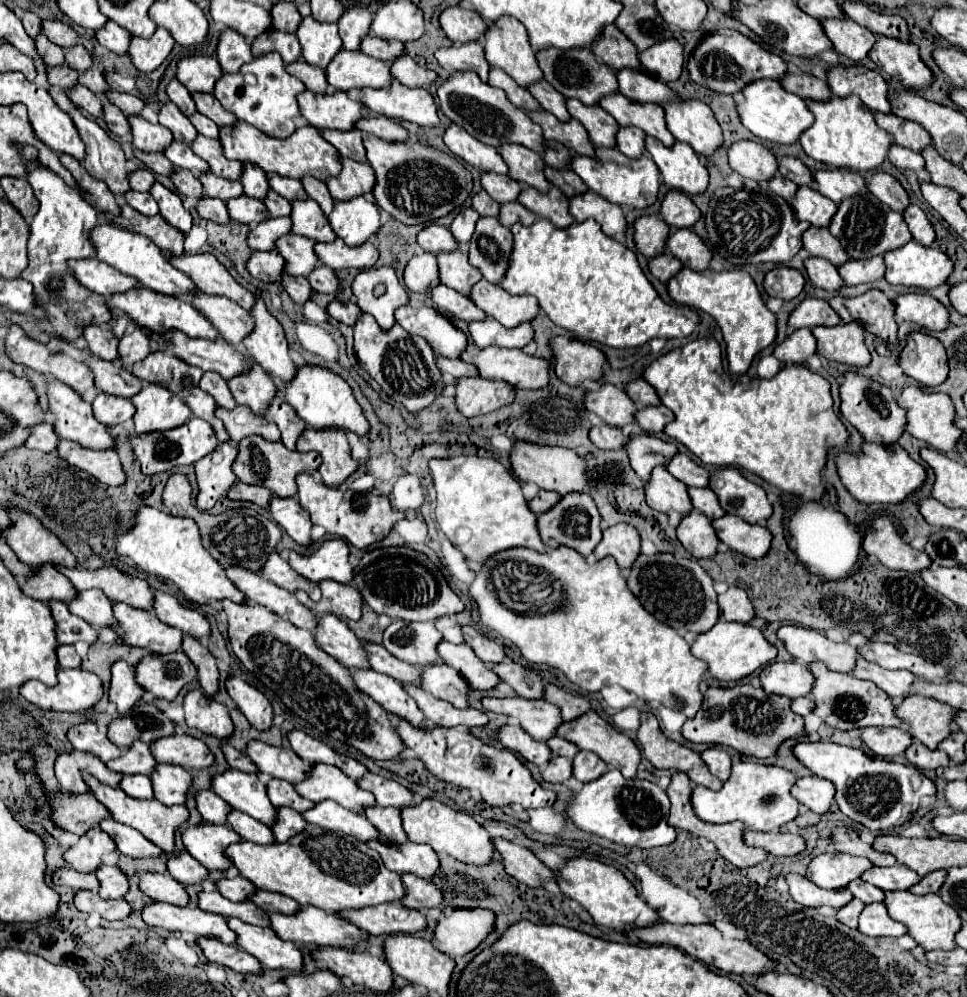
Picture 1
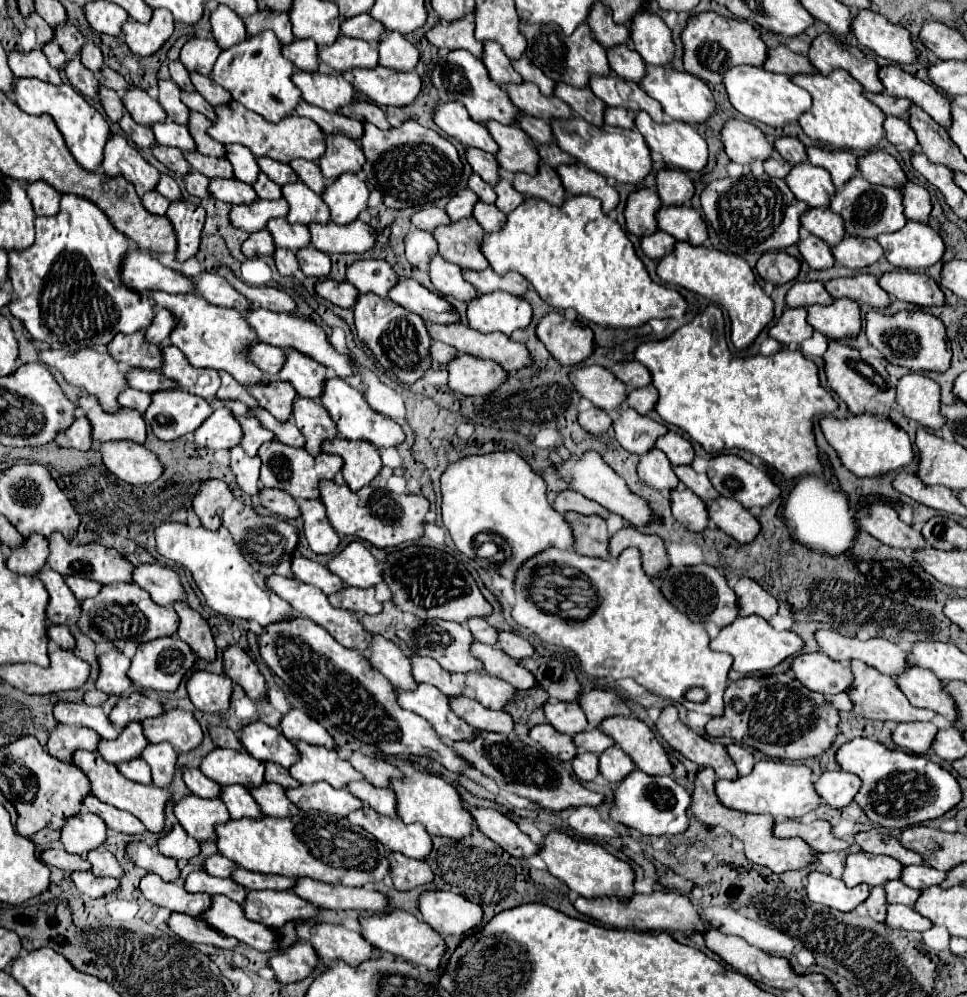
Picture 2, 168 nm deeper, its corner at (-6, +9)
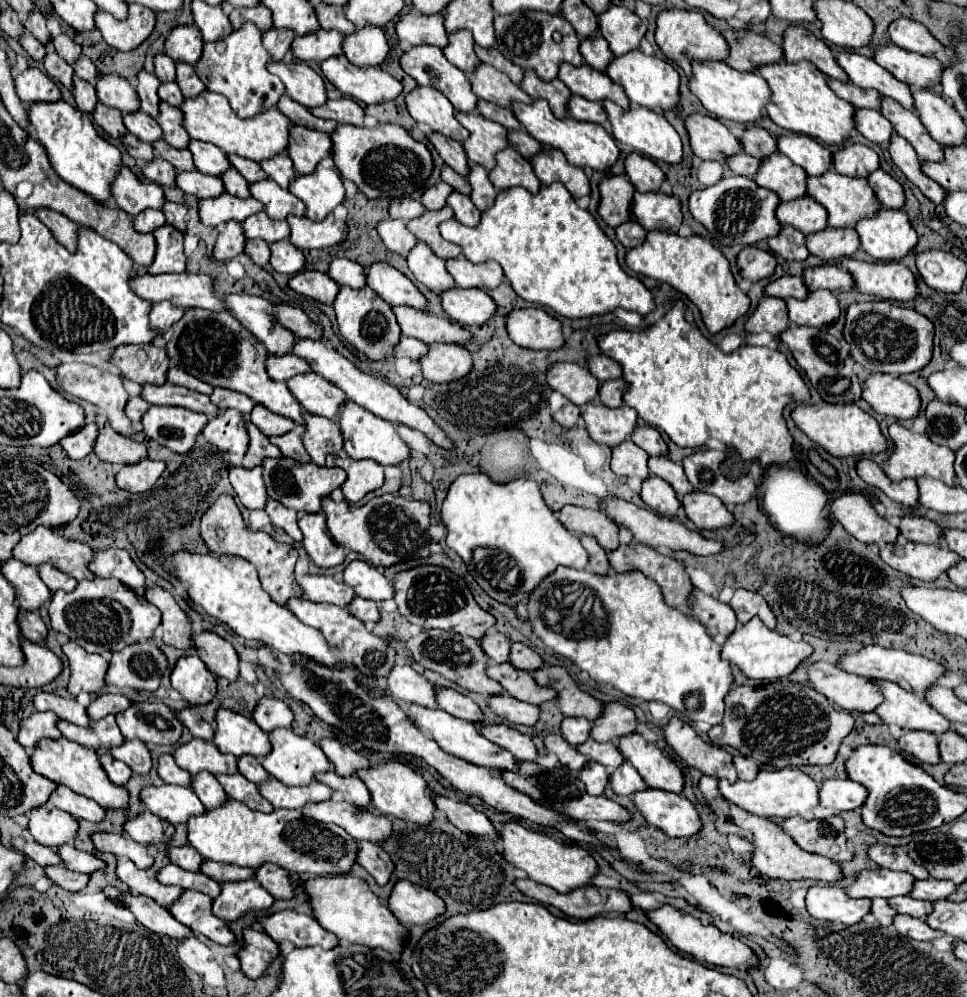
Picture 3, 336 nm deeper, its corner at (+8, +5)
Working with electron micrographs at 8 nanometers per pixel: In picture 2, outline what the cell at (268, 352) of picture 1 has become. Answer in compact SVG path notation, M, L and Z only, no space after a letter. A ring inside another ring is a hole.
M285 348L285 362L277 376L279 380L291 382L299 396L319 398L323 382L327 380L327 370L299 350Z

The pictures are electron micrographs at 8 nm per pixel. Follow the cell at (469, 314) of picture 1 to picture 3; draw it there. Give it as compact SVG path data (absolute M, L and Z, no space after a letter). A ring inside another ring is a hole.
M417 242L415 248L407 254L407 266L421 284L437 294L455 286L451 274L445 270L445 260L435 256L425 242Z

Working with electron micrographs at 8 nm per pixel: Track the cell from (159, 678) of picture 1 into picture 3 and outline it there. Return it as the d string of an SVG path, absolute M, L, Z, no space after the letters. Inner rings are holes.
M143 640L113 652L105 682L117 688L157 690L165 670L167 660L163 652L151 640Z

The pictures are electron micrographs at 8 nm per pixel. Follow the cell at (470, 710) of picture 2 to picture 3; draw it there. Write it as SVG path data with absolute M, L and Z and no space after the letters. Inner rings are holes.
M485 724L485 726L479 726L479 730L491 742L509 750L515 758L529 760L529 762L537 760L537 746L533 744L531 736L525 736L519 730L515 730L511 726L505 726L505 724Z

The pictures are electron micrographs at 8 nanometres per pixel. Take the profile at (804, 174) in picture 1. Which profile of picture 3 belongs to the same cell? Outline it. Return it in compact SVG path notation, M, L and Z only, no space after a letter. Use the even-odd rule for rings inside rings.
M759 126L745 128L745 132L739 138L739 142L741 142L741 148L747 154L755 156L755 158L765 158L765 156L769 156L769 154L773 154L777 150L775 138L767 130L763 130Z

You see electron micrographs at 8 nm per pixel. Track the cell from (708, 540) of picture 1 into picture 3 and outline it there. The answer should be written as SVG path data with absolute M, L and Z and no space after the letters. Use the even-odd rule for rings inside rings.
M651 474L647 480L643 480L639 496L649 508L653 508L661 516L675 516L681 506L679 498L677 498L675 490L669 486L669 482L665 482L663 478L657 478L655 474Z

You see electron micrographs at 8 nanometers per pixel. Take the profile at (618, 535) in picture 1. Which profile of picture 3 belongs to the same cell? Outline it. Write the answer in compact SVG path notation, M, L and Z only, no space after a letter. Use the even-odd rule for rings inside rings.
M631 542L627 546L619 546L617 550L609 552L609 562L611 562L611 568L615 572L631 572L631 570L639 570L643 572L647 578L655 580L661 590L663 590L663 596L665 596L665 602L671 606L671 608L691 608L691 592L693 592L693 582L689 578L689 574L685 572L685 566L681 562L677 562L675 558L671 556L663 556L659 554L657 550L653 550L651 546L645 546L645 544L637 544L637 542Z

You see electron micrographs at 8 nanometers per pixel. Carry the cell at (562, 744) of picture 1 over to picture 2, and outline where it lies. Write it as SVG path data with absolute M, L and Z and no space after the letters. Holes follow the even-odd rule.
M583 730L573 736L573 742L579 752L593 752L593 754L601 754L613 744L611 738L605 736L601 730Z

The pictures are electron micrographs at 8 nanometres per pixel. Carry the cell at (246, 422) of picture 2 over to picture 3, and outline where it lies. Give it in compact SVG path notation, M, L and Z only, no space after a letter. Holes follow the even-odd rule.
M249 422L249 450L243 458L243 468L255 468L261 466L265 458L283 458L283 452L277 450L269 438L265 434L261 434L261 430L257 430L257 426L253 426L253 422Z

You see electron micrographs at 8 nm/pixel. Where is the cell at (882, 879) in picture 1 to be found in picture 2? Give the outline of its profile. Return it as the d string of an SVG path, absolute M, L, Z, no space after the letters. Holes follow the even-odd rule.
M925 864L921 866L903 866L901 870L901 882L905 882L907 886L915 888L915 890L923 890L925 886L935 886L939 882L943 882L945 872L933 870Z

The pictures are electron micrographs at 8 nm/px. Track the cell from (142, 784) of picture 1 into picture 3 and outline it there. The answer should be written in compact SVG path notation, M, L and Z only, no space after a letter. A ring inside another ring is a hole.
M103 754L99 760L101 760L103 770L107 772L107 778L109 778L113 784L123 786L123 784L131 778L131 774L133 774L133 772L129 770L129 766L127 766L127 764L123 764L123 762L115 760L111 754Z

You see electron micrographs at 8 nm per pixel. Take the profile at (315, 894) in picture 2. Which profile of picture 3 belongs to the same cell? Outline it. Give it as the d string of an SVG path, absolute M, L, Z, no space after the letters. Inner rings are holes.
M261 864L255 870L255 880L273 896L273 898L291 898L293 896L293 888L291 888L291 880L289 874L273 864Z

